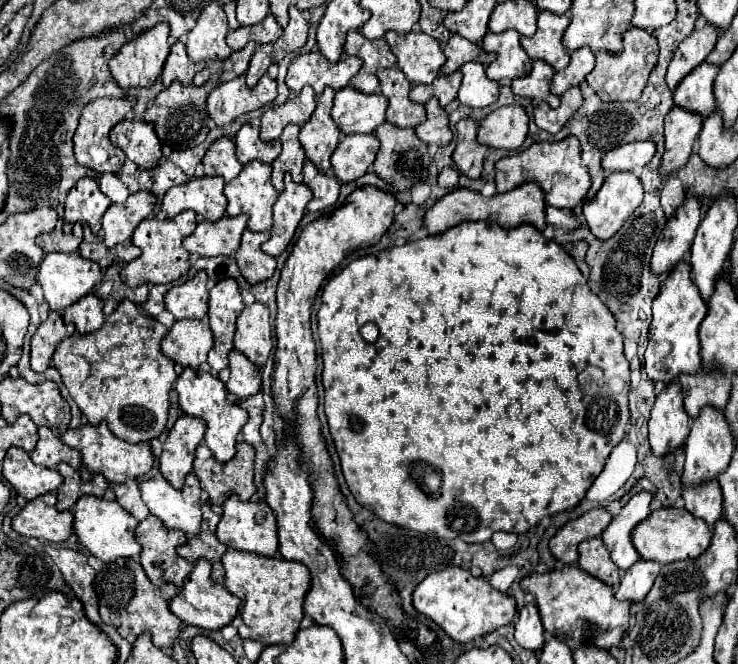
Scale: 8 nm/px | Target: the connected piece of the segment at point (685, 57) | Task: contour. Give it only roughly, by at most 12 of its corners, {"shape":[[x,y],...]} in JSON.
{"shape":[[706,22],[678,44],[666,82],[674,90],[706,60],[718,28]]}

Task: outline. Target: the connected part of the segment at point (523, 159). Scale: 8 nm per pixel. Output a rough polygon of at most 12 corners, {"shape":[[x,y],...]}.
{"shape":[[576,136],[496,162],[496,188],[538,182],[546,204],[574,208],[590,190]]}

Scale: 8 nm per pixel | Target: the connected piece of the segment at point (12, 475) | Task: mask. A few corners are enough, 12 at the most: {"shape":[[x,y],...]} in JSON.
{"shape":[[22,448],[6,452],[2,474],[26,500],[62,484]]}

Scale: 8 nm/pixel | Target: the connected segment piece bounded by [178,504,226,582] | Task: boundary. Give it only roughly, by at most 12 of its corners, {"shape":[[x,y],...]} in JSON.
{"shape":[[202,504],[202,532],[178,548],[186,560],[206,558],[222,582],[226,546],[216,538],[216,516]]}

